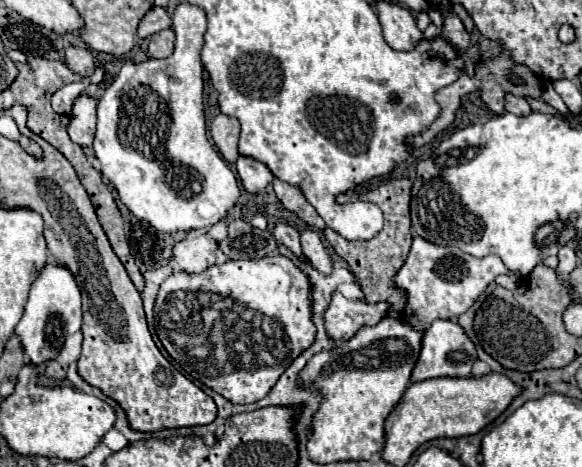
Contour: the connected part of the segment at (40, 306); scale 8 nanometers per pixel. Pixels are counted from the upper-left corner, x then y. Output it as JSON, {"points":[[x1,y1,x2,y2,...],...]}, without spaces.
{"points":[[46,264,38,278,32,282,28,304,24,308,24,316,16,326,16,334,30,358,30,362,40,364,48,358,56,358,64,346,66,336,80,330,82,310,80,310,80,288,76,284,74,274,62,264]]}

